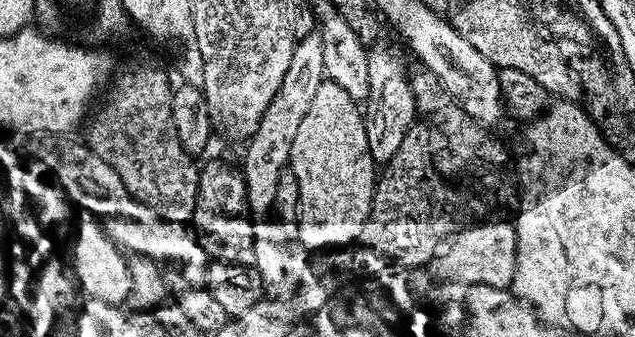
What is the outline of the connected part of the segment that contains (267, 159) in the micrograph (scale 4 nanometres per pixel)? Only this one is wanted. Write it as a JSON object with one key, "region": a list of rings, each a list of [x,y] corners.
{"region":[[[312,33],[297,42],[290,57],[290,69],[286,69],[286,77],[282,77],[282,85],[278,93],[274,93],[274,101],[266,105],[266,113],[262,113],[258,120],[258,129],[254,129],[254,133],[246,139],[248,148],[244,151],[242,174],[248,194],[246,207],[253,216],[264,215],[267,211],[269,214],[275,208],[274,193],[278,189],[278,177],[289,166],[298,125],[302,125],[302,117],[306,117],[306,109],[310,109],[310,101],[314,101],[314,93],[318,93],[318,85],[325,79],[322,41],[319,34]]]}

